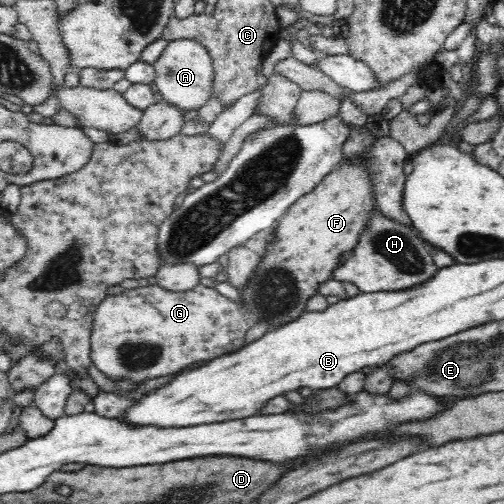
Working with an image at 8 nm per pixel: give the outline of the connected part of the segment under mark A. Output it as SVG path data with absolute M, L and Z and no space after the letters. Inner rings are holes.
M182 39L167 43L166 48L153 64L154 84L163 100L184 111L201 108L212 97L214 69L212 59L203 44L195 40Z

